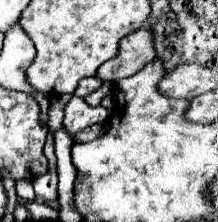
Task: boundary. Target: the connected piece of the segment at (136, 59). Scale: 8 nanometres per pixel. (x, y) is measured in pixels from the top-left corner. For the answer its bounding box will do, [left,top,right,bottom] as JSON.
[97,29,155,83]

